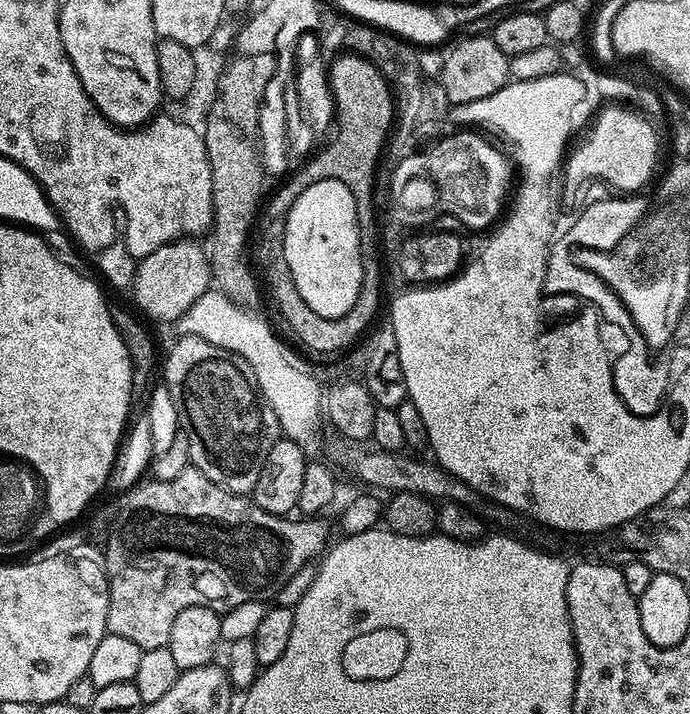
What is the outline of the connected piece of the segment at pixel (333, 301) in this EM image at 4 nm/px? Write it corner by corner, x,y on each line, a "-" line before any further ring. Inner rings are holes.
322,181
306,186
302,194
290,206
284,231
284,250
286,266
290,266
290,274
294,278
294,286
298,286
298,294
302,294
302,302
313,316
321,316
327,320
343,320
354,306
364,281
364,260
360,256
360,223
356,213
354,194
342,182

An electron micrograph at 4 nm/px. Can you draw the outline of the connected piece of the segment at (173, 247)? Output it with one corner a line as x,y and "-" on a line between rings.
181,238
172,241
171,244
161,244
153,247
148,255
139,257
136,274
130,287
130,294
136,299
136,304
152,320
169,320
175,322
202,298
202,294
209,291
213,283
212,266
210,263
209,253
200,245
201,241
196,238

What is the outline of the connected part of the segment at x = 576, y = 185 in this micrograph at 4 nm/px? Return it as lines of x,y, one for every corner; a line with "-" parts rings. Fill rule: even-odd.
618,104
608,106
596,120
590,134
583,140
582,144
571,154
562,170
564,180
564,197
565,203
572,201
576,192
588,181
600,178
608,185
612,186
613,191
622,194
637,193
650,178
656,160
658,158
658,136
653,128
654,125
645,115
642,115
635,109
628,110
626,107

